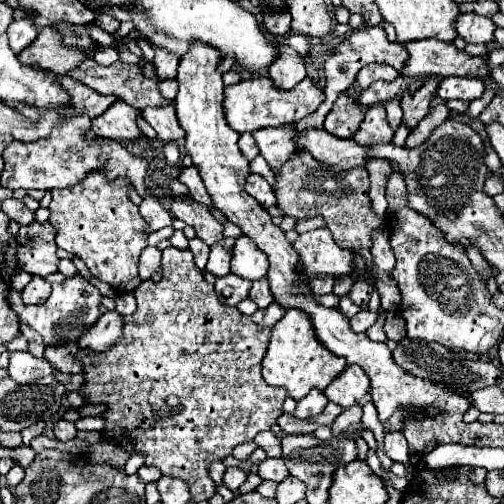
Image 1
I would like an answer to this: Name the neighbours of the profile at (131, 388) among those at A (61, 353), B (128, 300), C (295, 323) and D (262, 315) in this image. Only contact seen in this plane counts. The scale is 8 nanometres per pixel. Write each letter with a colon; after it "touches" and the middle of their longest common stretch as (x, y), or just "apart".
A: touches (78, 362)
B: touches (136, 306)
C: touches (261, 371)
D: touches (259, 323)

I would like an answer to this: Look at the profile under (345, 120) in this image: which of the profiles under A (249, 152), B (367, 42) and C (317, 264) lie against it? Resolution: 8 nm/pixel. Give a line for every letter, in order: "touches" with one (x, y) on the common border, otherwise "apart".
A: apart
B: touches (331, 108)
C: apart

